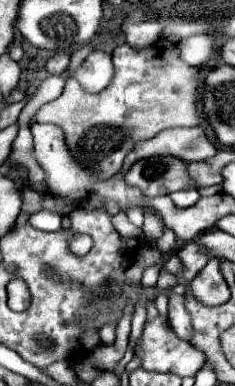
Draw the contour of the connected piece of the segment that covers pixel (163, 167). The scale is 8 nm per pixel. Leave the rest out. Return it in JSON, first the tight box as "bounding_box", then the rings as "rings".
{"bounding_box":[125,156,191,198],"rings":[[[169,156],[139,160],[125,174],[125,182],[133,188],[139,188],[149,198],[171,194],[177,190],[187,190],[191,188],[191,184],[187,184],[185,166],[185,162]]]}

